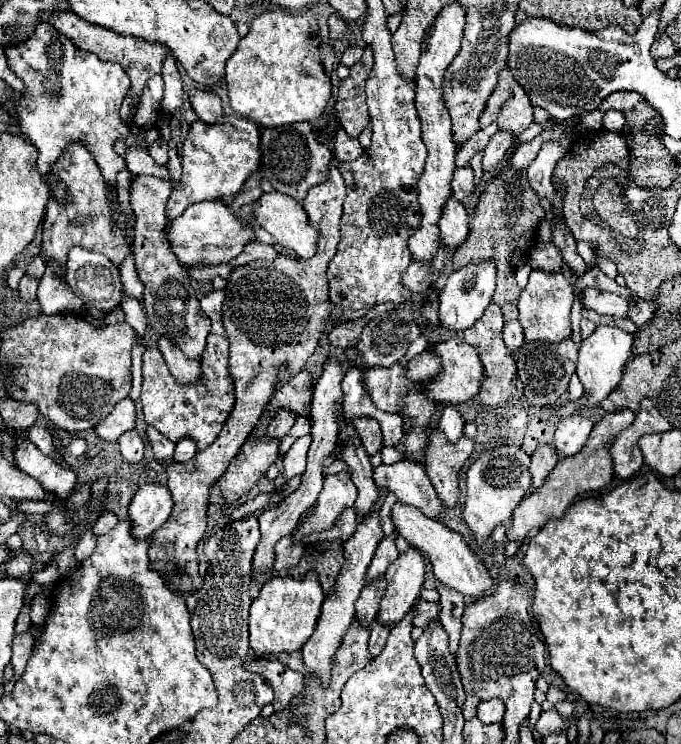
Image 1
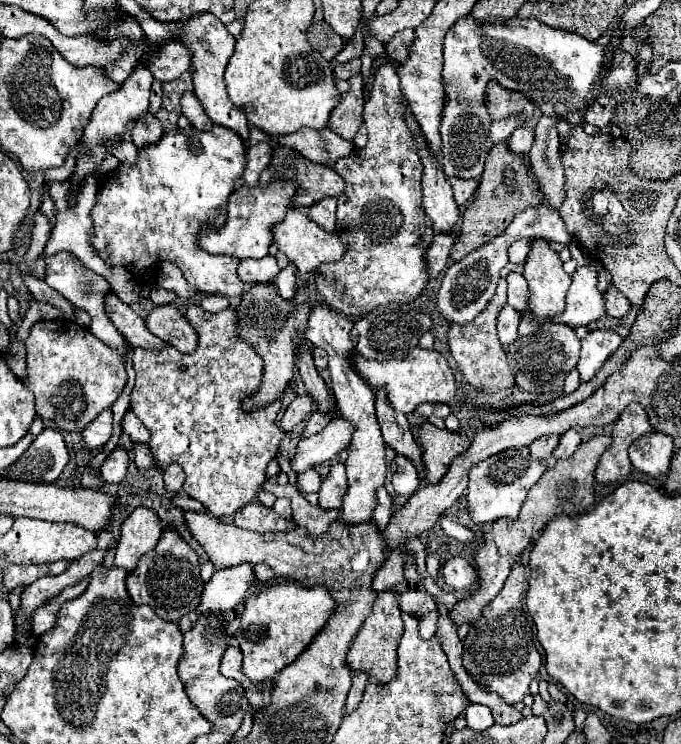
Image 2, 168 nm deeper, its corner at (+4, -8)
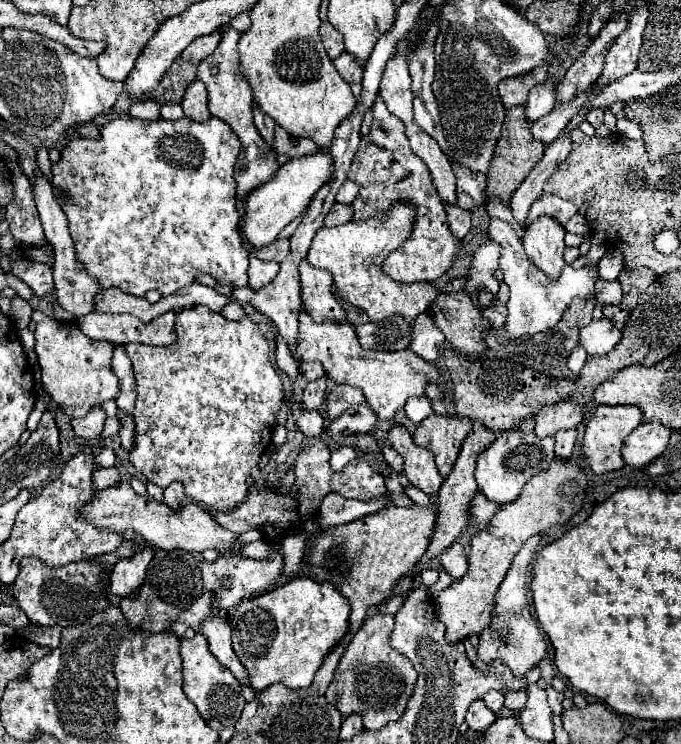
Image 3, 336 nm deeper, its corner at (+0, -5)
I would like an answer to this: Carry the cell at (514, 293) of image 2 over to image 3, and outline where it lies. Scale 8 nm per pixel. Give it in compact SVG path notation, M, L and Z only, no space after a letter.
M491 218L489 238L503 246L499 268L503 270L503 280L509 286L509 302L507 302L509 318L507 318L505 328L511 338L529 336L529 334L537 334L537 332L553 328L561 320L563 312L569 308L573 298L577 298L577 296L583 300L595 298L595 282L599 280L599 266L597 264L585 266L585 268L565 266L561 276L557 280L551 280L549 276L545 276L541 270L537 270L529 262L521 240L517 238L517 234L511 230L511 226L507 222L501 222L499 218Z

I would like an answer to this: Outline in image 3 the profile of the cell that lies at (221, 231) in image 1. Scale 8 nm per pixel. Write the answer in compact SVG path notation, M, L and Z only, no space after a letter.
M319 152L319 154L311 154L311 156L303 156L303 158L293 158L287 164L283 164L277 170L277 174L273 176L273 180L257 186L255 190L251 190L247 194L245 212L243 212L241 222L237 226L243 240L251 242L251 246L255 250L275 242L277 234L291 220L295 220L297 216L301 216L305 212L313 194L331 178L331 174L333 174L331 156L327 152Z

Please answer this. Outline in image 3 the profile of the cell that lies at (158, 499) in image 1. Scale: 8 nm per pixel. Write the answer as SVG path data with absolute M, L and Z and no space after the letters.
M141 544L131 558L121 558L111 570L111 594L127 596L137 590L145 580L147 564L153 558L153 548L149 544Z

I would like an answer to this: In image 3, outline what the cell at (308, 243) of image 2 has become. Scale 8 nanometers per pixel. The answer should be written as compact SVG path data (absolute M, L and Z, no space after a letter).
M401 202L393 206L387 216L371 218L367 222L353 220L335 228L323 226L313 238L307 260L315 268L329 270L341 298L365 310L369 314L369 320L379 322L393 314L401 314L405 316L405 320L415 320L435 300L435 288L431 284L397 284L381 270L381 262L389 256L389 252L393 252L409 236L413 218L415 208L407 202Z

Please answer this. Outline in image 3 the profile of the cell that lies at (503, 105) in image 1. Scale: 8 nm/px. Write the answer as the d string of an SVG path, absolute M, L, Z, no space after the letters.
M537 68L525 76L515 76L515 78L505 78L499 82L499 96L501 102L505 106L505 110L525 104L527 102L527 94L533 86L539 86L541 82L545 82L547 76L547 68Z

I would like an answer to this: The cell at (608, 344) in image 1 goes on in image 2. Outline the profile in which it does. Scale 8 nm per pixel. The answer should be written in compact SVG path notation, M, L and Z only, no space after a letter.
M595 329L581 341L579 351L579 363L577 369L581 373L581 381L589 381L601 365L617 351L617 347L623 343L623 339L615 331Z

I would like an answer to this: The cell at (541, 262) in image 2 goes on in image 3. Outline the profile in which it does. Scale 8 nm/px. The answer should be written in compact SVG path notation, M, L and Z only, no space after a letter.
M541 216L533 220L529 230L525 230L523 236L523 246L529 256L529 260L549 274L549 278L559 278L561 270L565 268L563 260L563 234L565 228L553 222L549 216Z

